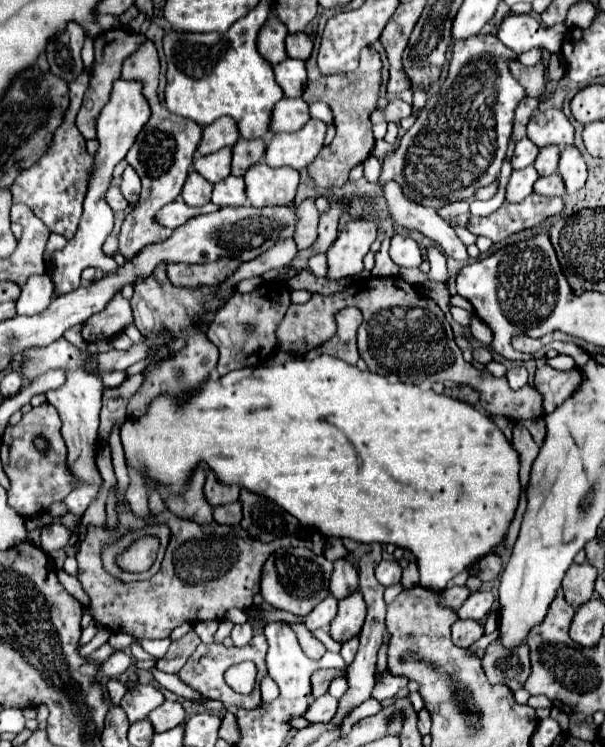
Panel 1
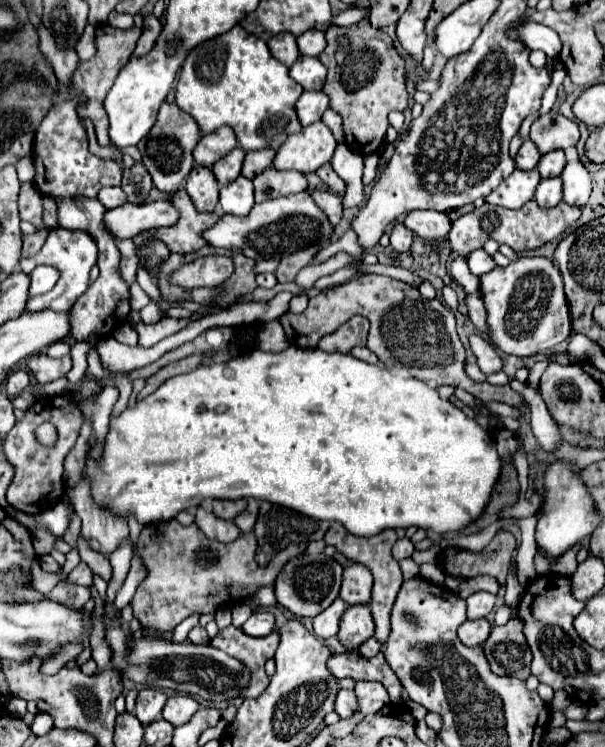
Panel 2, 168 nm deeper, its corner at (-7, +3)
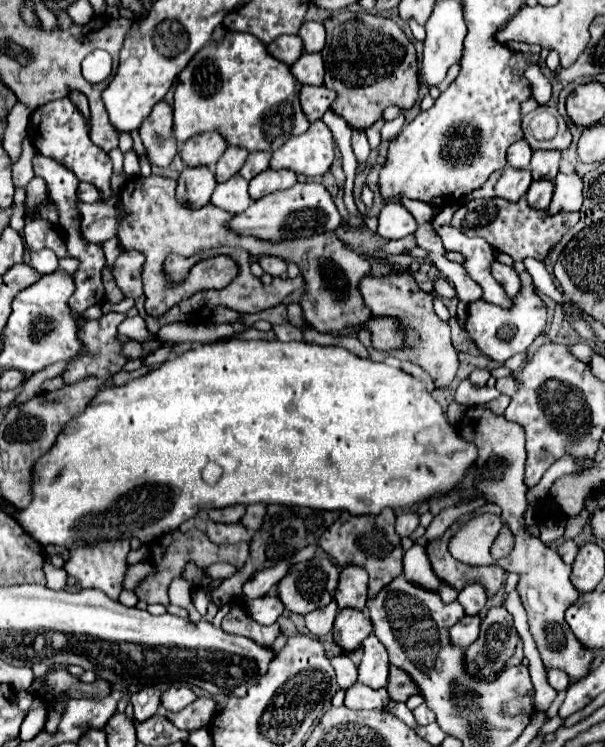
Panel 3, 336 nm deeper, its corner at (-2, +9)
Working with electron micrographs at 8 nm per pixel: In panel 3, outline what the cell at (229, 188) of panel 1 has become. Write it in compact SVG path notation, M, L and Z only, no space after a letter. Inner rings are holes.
M235 174L227 182L217 184L217 188L211 196L211 204L219 206L221 210L231 212L231 214L239 214L239 212L247 210L251 204L251 198L247 194L247 180L241 178L241 174Z

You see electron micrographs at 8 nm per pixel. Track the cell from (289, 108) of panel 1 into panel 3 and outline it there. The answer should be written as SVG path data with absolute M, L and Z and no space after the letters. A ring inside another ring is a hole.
M301 86L299 100L307 120L315 122L329 110L331 102L335 100L335 92L325 86Z

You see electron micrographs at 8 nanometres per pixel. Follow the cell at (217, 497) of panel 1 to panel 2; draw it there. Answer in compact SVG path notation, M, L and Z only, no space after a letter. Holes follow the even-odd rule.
M214 500L212 506L218 518L234 520L246 508L246 500Z

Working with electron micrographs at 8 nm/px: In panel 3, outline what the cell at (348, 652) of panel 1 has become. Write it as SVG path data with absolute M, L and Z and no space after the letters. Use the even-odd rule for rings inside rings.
M371 634L365 642L363 642L363 660L358 666L357 682L379 690L387 686L387 668L389 668L389 660L387 660L387 650L385 646L375 638L375 634Z

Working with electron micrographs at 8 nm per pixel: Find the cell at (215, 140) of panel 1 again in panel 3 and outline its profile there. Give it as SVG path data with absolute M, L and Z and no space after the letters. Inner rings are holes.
M197 134L195 138L189 138L181 146L181 158L187 166L215 166L215 162L225 152L227 142L223 142L221 134Z

